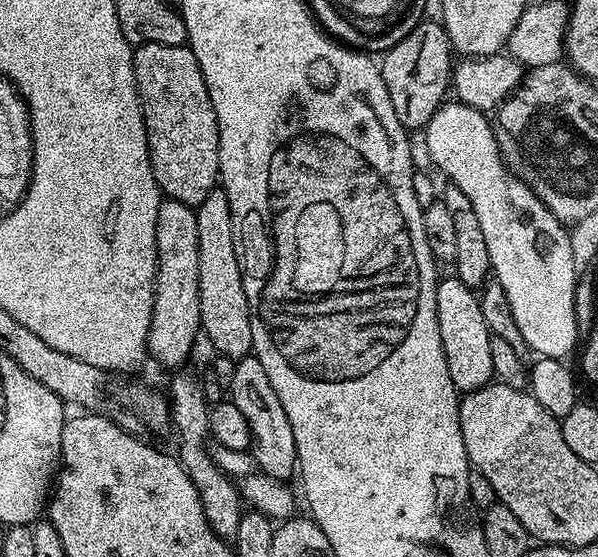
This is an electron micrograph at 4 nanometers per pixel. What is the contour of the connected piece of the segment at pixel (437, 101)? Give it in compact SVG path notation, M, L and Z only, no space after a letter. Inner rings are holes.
M437 20L421 22L410 34L403 36L403 40L399 40L399 44L395 44L391 49L384 51L382 58L385 59L380 59L379 65L383 84L387 88L387 96L391 96L391 108L395 108L395 116L399 116L399 124L403 124L406 131L409 132L414 132L413 130L424 131L426 124L431 120L431 116L435 116L435 112L446 101L451 90L451 75L455 58L451 53L449 37L444 25Z

